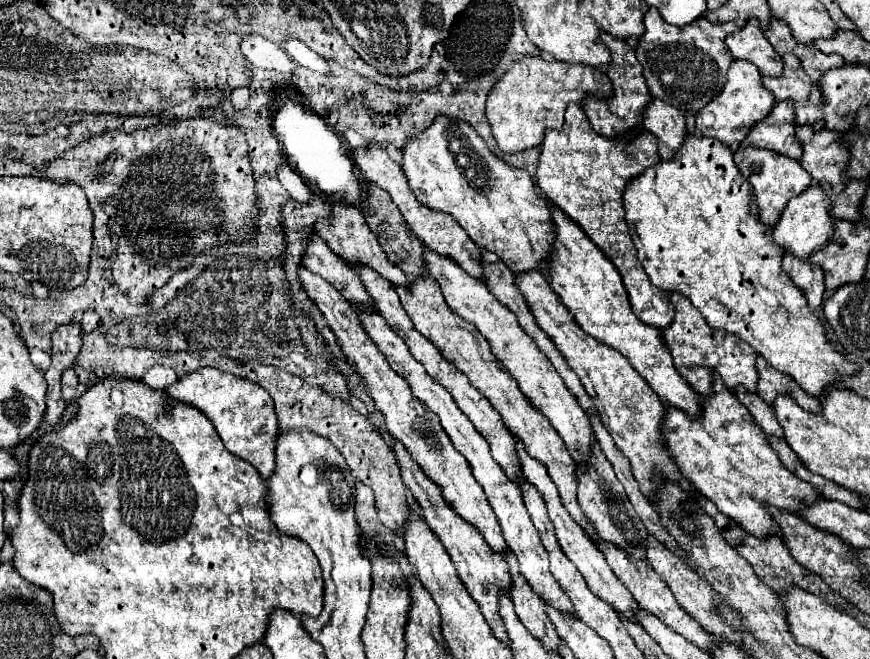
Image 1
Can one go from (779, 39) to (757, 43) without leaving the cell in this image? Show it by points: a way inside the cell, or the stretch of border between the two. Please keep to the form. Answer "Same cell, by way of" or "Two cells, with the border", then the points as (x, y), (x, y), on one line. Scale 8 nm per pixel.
Two cells, with the border (765, 30), (764, 35), (769, 39), (770, 45), (772, 45), (774, 51), (781, 56)

